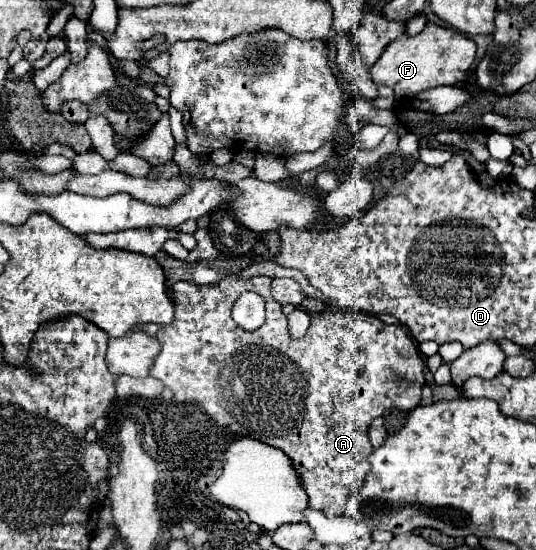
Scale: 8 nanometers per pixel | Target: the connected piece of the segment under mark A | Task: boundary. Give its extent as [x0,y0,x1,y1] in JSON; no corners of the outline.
[151,272,425,516]

